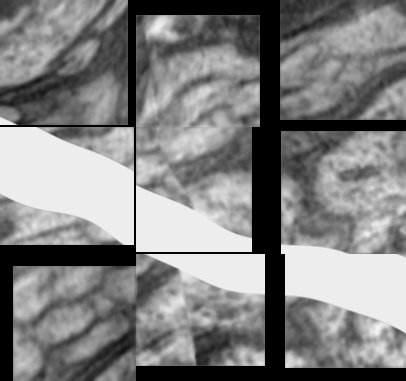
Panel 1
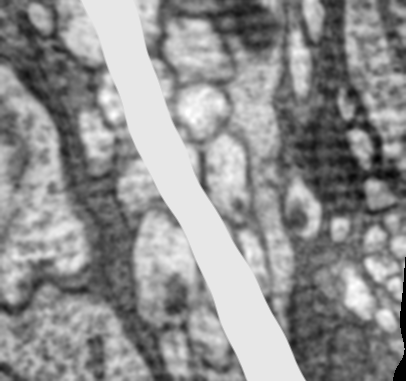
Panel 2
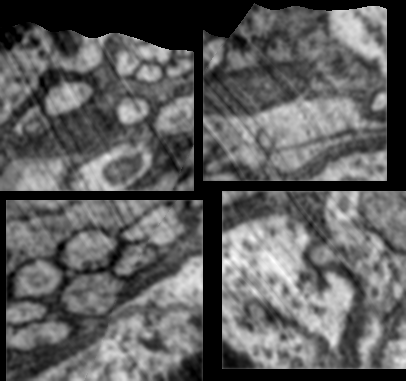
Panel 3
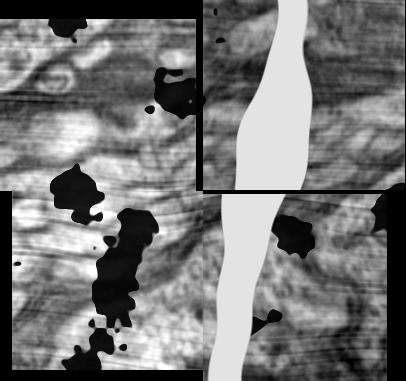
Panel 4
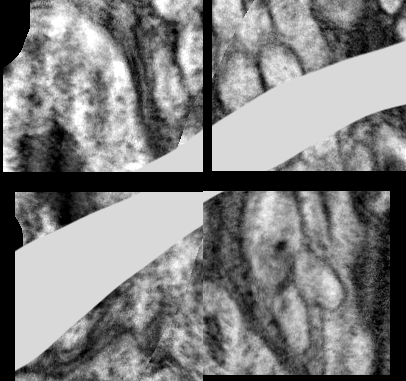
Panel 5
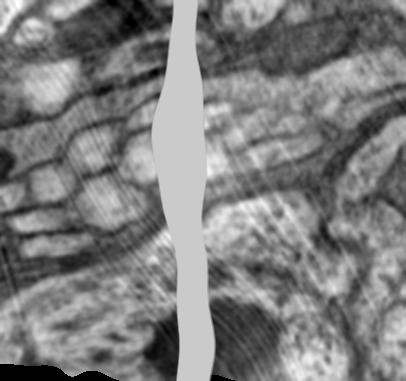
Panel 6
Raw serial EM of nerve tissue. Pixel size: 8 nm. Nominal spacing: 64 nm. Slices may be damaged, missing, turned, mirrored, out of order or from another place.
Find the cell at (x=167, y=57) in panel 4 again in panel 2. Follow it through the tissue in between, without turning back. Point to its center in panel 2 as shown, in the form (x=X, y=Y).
(x=338, y=229)

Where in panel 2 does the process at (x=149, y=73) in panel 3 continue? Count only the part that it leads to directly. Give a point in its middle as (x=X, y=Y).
(x=374, y=240)

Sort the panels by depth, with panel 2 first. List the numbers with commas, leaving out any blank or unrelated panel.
2, 5, 1, 4, 6, 3

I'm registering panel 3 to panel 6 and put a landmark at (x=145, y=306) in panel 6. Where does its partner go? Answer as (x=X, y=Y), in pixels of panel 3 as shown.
(x=156, y=354)

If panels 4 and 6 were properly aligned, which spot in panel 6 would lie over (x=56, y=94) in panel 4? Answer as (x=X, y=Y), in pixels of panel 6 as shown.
(x=38, y=47)

